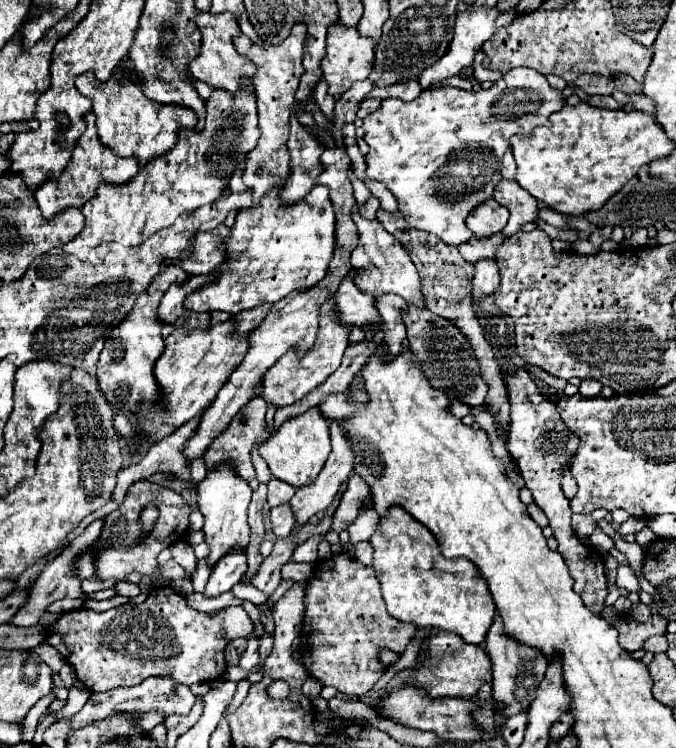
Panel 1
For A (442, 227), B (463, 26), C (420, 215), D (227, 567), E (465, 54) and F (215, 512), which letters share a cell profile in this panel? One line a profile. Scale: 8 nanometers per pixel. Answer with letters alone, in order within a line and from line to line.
A C
B E
D
F

